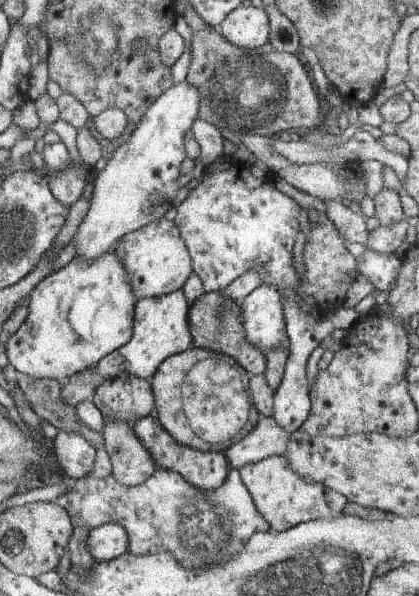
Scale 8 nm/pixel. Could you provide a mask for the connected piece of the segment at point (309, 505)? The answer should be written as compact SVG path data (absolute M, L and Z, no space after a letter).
M271 456L261 462L243 466L240 470L242 482L248 487L253 502L261 516L269 522L271 530L284 532L299 524L318 519L342 518L345 506L350 502L345 494L301 478L289 464L287 456Z

